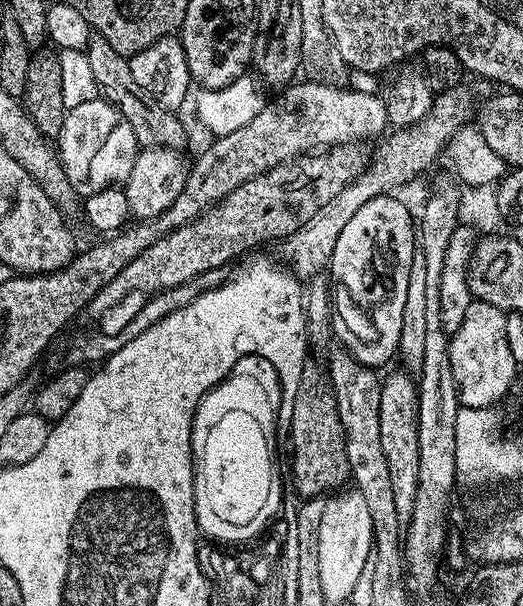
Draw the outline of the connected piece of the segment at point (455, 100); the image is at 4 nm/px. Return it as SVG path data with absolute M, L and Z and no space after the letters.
M461 83L457 87L443 90L443 96L433 98L430 109L424 107L425 116L412 119L412 123L390 124L391 134L375 149L370 165L367 164L359 177L349 182L341 193L336 194L329 204L324 205L308 224L289 240L288 246L292 251L291 270L297 278L304 277L303 280L308 281L329 268L340 233L358 209L362 209L362 205L366 205L374 197L395 192L398 190L396 188L412 182L433 165L457 129L467 126L469 122L470 105L466 101L466 87Z

